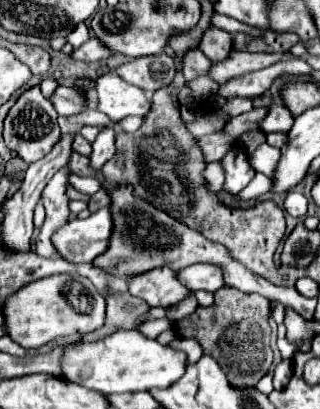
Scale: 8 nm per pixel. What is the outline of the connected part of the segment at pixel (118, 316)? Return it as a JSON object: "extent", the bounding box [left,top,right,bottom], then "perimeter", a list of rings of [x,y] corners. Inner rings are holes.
{"extent":[80,294,150,342],"perimeter":[[[114,294],[106,298],[108,302],[108,310],[106,310],[106,324],[96,330],[90,332],[86,336],[82,336],[80,342],[96,342],[98,338],[104,338],[116,330],[132,330],[140,326],[140,316],[144,316],[150,306],[146,306],[146,302],[142,302],[140,298],[134,298],[132,294]]]}

